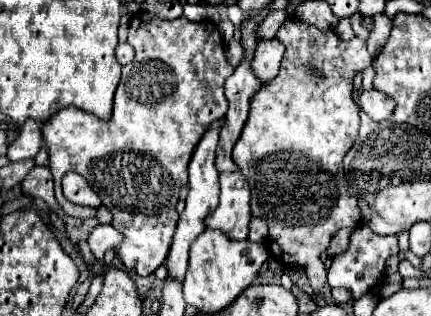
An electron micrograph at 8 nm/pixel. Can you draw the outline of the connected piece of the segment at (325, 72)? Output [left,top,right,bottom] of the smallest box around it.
[232,16,372,292]

